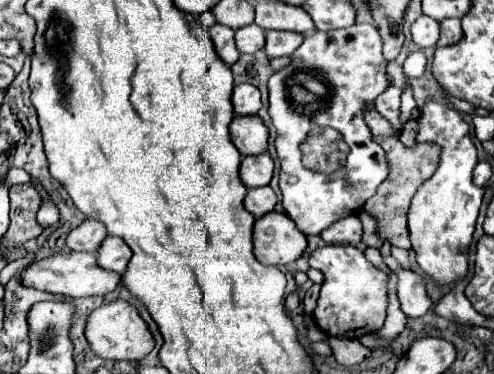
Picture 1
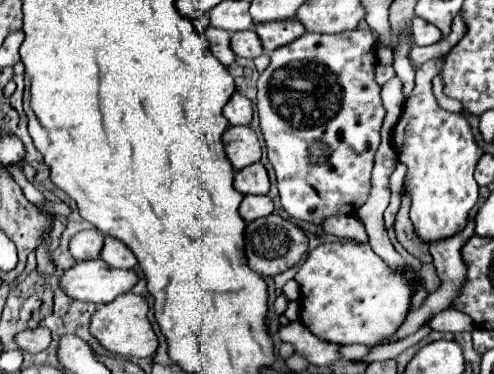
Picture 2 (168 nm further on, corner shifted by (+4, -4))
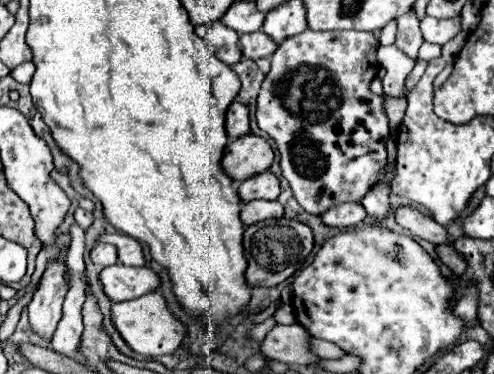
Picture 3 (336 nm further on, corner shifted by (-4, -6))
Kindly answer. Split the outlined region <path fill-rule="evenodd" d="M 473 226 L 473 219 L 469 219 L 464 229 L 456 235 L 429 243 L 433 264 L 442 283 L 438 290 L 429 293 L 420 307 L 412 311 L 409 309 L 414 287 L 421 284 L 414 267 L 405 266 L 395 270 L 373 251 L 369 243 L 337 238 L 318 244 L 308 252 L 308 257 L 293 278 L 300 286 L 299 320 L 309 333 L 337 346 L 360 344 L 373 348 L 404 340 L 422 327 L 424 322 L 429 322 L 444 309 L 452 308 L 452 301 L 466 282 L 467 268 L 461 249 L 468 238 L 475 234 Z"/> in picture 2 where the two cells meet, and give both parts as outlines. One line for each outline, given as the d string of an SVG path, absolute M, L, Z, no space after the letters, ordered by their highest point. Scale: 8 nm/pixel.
M469 219L467 220L467 224L464 226L464 229L460 230L460 232L456 233L456 235L429 243L429 251L433 258L433 264L442 283L438 290L434 291L434 293L429 293L428 297L426 297L422 304L420 304L420 307L409 311L407 320L405 320L403 326L399 328L399 332L397 332L397 336L395 336L394 341L404 340L406 336L414 333L419 329L419 327L422 327L424 322L429 322L432 317L435 317L436 314L444 311L444 309L452 308L452 301L456 299L457 294L461 291L461 286L464 285L464 282L466 282L467 268L462 260L461 249L468 238L475 234L473 226L473 219Z
M344 238L318 244L307 256L293 279L300 286L299 320L309 333L337 346L360 344L365 348L373 348L394 341L399 328L407 320L414 287L421 284L414 267L405 266L401 270L395 270L373 251L369 243Z

